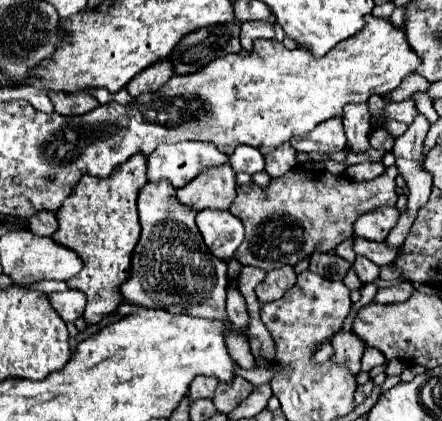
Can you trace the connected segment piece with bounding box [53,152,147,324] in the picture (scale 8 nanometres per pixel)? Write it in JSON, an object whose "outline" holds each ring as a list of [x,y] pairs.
{"outline":[[[139,152],[135,154],[135,160],[127,160],[115,168],[109,178],[81,176],[71,196],[63,200],[55,214],[59,228],[53,234],[53,240],[75,250],[85,262],[83,270],[73,280],[67,280],[67,284],[69,288],[77,288],[87,294],[87,306],[83,312],[87,324],[101,322],[123,302],[119,284],[129,276],[131,252],[141,234],[135,204],[143,184],[147,184],[147,156]]]}

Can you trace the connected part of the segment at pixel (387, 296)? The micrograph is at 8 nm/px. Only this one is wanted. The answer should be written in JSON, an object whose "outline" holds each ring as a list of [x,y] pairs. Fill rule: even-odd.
{"outline":[[[401,282],[397,286],[387,286],[387,288],[379,288],[373,302],[377,304],[397,304],[397,302],[405,302],[409,298],[409,294],[415,292],[415,286],[409,282]]]}

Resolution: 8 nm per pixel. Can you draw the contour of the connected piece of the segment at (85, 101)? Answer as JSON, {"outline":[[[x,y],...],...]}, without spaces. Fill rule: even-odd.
{"outline":[[[47,92],[49,100],[55,106],[55,112],[59,112],[61,116],[77,116],[77,114],[85,114],[89,110],[93,110],[95,106],[99,106],[99,102],[89,96],[87,92],[79,92],[77,96],[65,96],[65,92]]]}

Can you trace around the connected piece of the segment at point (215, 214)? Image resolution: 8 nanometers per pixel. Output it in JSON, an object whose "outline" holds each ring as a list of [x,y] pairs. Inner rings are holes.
{"outline":[[[205,210],[197,214],[197,228],[207,244],[207,248],[223,258],[229,260],[235,250],[239,248],[243,236],[245,236],[245,228],[241,224],[241,220],[237,220],[231,212],[227,210]]]}

